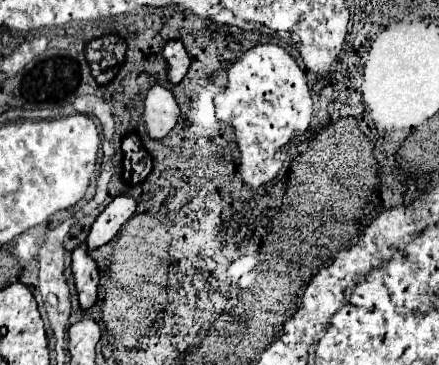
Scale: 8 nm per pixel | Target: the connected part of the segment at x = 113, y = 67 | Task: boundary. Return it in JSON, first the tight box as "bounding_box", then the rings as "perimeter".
{"bounding_box":[85,34,125,84],"perimeter":[[[115,34],[101,36],[85,44],[85,56],[97,84],[107,84],[115,78],[125,62],[125,50],[125,40]]]}

